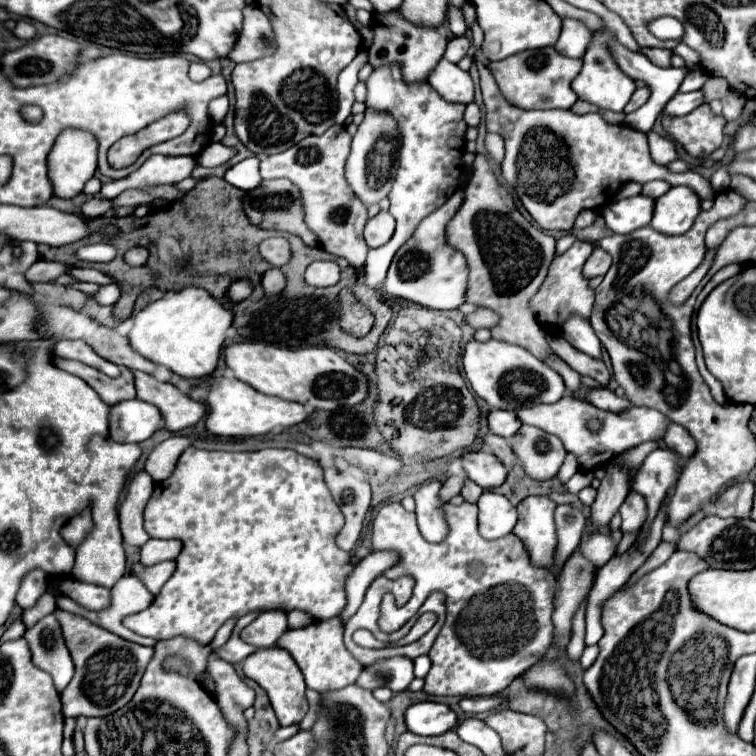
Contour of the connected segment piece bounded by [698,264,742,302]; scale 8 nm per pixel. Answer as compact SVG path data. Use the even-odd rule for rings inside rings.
M728 264L728 266L724 266L724 268L720 268L720 270L710 278L710 282L702 288L702 292L700 292L700 296L698 296L698 302L702 302L718 284L722 284L724 280L728 280L728 278L740 274L740 272L742 272L742 266L740 266L740 264Z

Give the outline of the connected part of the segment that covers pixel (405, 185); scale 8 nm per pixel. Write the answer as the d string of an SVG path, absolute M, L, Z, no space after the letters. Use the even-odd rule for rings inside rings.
M388 64L384 68L374 68L374 72L370 74L370 78L366 80L368 86L368 98L366 98L366 106L376 108L376 110L388 110L392 112L392 116L398 120L400 124L400 132L402 136L402 144L400 145L400 158L398 158L398 169L396 178L390 190L390 214L396 218L396 232L392 236L392 240L376 250L368 252L366 258L366 286L378 288L388 272L388 266L396 254L396 250L414 234L414 230L418 228L418 224L436 208L440 208L458 188L458 180L462 176L462 154L464 154L464 134L466 134L466 122L462 120L464 116L464 104L454 104L444 100L428 82L420 82L420 84L406 84L404 76L400 74L400 64Z

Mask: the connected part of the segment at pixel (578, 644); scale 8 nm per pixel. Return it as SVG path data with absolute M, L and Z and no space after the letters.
M582 604L580 606L580 610L576 612L576 616L574 616L574 626L572 626L572 640L570 640L570 644L568 644L568 658L570 660L580 660L580 656L582 656L582 650L584 650L584 606L586 604Z

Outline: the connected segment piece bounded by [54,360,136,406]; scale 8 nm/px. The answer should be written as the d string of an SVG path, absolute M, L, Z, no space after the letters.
M54 360L54 364L70 374L76 374L78 378L82 378L84 382L88 382L98 394L100 398L114 406L116 402L122 402L122 400L132 400L136 398L136 388L134 388L134 378L132 374L122 368L122 374L118 378L110 378L110 376L104 376L100 370L96 368L90 368L82 362L74 362L74 360Z

